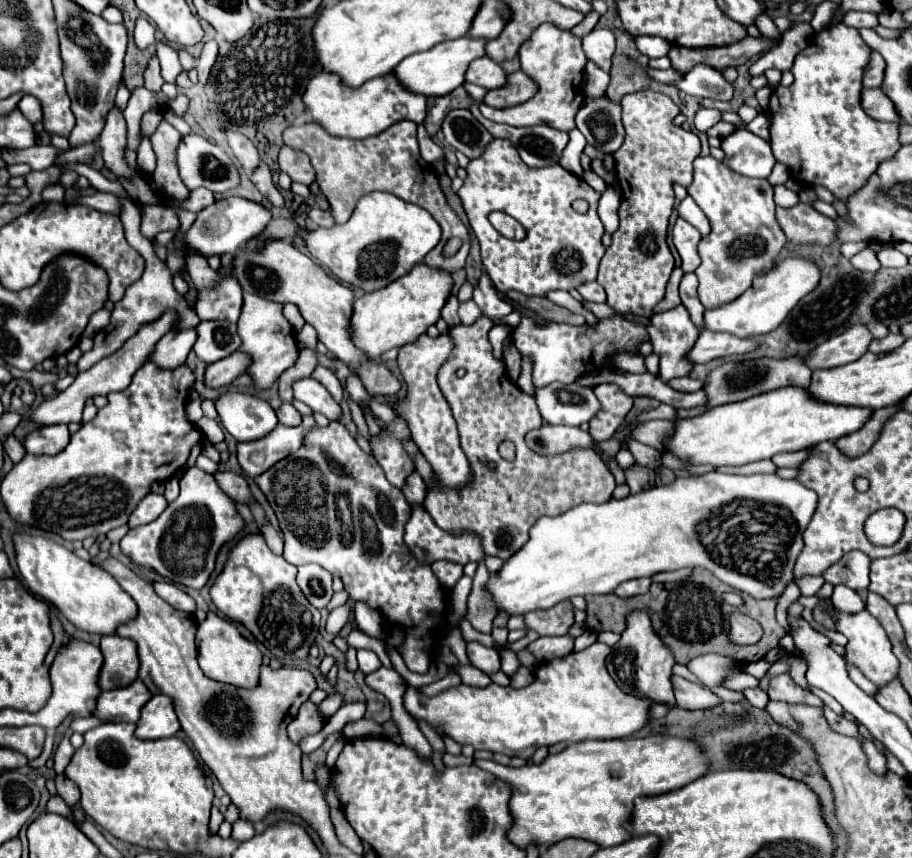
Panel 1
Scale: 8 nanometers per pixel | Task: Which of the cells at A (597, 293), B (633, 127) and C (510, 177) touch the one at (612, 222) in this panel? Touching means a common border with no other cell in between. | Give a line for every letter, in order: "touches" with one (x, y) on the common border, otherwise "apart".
A: apart
B: touches (618, 216)
C: touches (597, 213)

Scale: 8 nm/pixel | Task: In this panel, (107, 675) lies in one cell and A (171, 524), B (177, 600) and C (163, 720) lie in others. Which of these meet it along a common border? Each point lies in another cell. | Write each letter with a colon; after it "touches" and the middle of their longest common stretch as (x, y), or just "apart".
A: apart
B: apart
C: apart

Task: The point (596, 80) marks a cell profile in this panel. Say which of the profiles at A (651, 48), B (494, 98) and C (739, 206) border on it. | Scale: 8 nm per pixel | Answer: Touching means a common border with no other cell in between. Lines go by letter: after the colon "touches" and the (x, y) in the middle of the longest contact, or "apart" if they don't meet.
A: apart
B: apart
C: apart

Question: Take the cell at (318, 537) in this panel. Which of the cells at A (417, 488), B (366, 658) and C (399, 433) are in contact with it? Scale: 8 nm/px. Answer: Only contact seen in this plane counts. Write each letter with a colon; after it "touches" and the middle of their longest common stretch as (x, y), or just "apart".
A: touches (405, 497)
B: apart
C: touches (384, 473)

